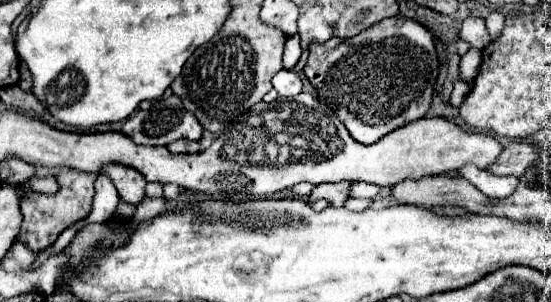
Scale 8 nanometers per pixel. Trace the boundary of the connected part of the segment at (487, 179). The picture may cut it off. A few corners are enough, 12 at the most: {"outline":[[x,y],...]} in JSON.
{"outline":[[479,170],[479,190],[492,197],[508,197],[518,179],[496,177]]}

